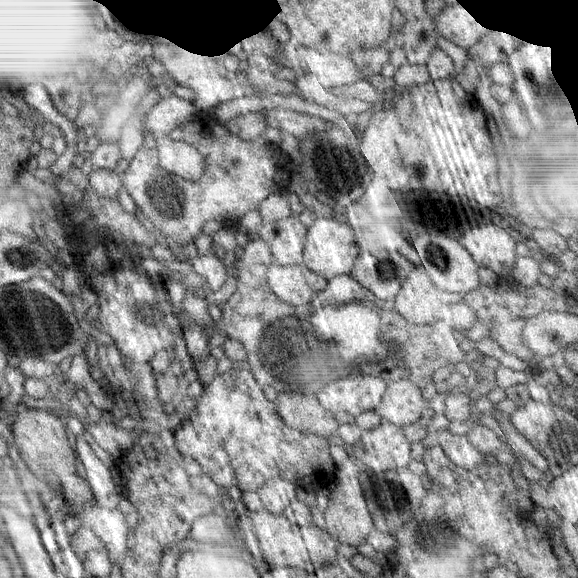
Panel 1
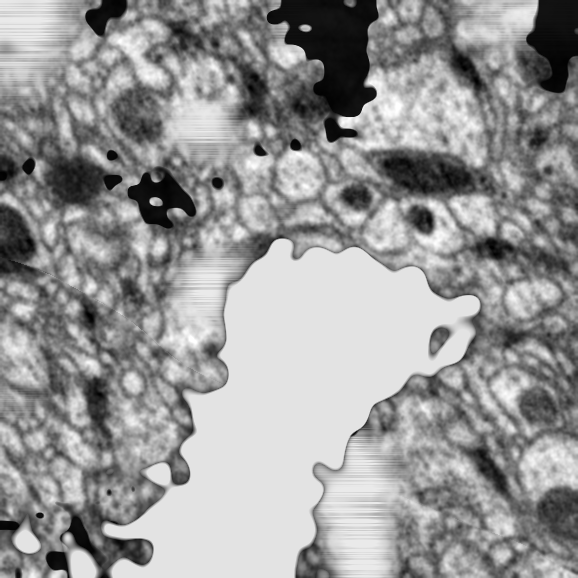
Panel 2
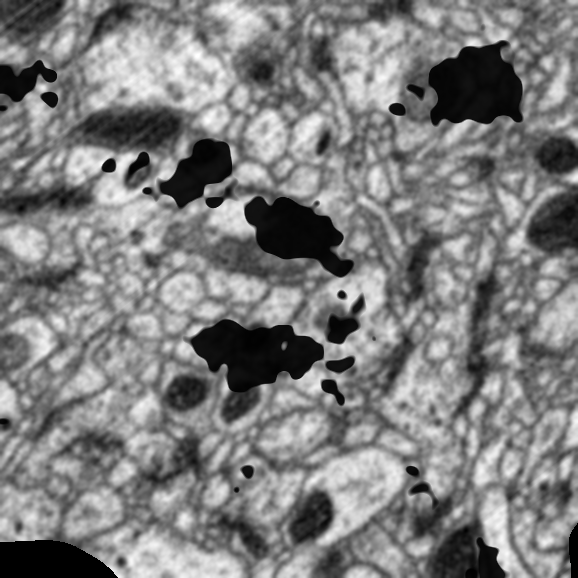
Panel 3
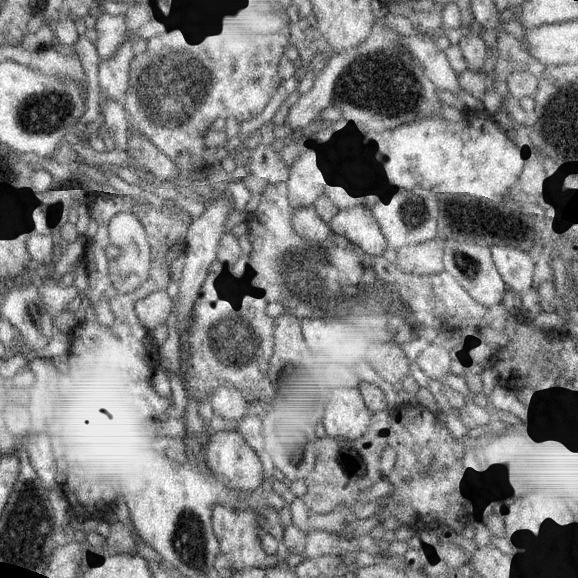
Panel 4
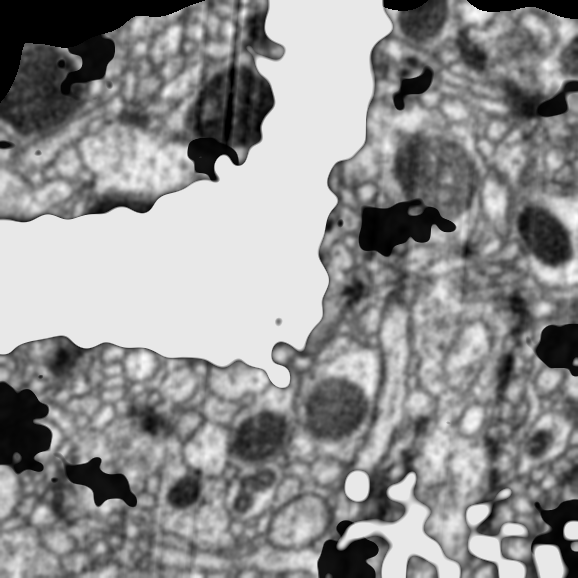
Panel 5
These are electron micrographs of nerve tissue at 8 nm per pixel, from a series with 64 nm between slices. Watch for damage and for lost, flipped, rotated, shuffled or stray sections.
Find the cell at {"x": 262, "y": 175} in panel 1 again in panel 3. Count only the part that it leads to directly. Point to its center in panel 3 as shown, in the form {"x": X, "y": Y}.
{"x": 390, "y": 64}

